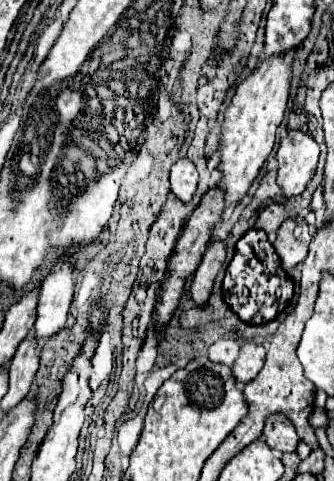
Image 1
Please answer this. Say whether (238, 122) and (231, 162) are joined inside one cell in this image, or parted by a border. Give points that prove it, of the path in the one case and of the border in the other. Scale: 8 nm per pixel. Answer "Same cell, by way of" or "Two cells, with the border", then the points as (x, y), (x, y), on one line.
Same cell, by way of (249, 138), (235, 158)

